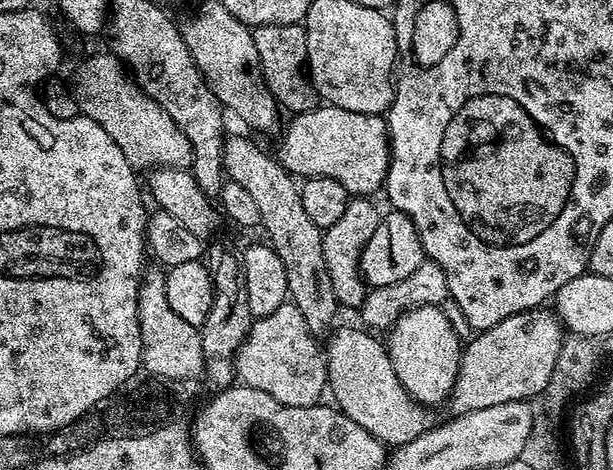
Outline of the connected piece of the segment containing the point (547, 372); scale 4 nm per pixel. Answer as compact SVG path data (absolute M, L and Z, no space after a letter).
M547 306L513 314L505 318L505 322L497 322L497 326L478 333L459 357L459 373L449 397L450 415L501 406L501 402L530 401L531 396L542 397L549 386L564 337L565 329L559 317Z

